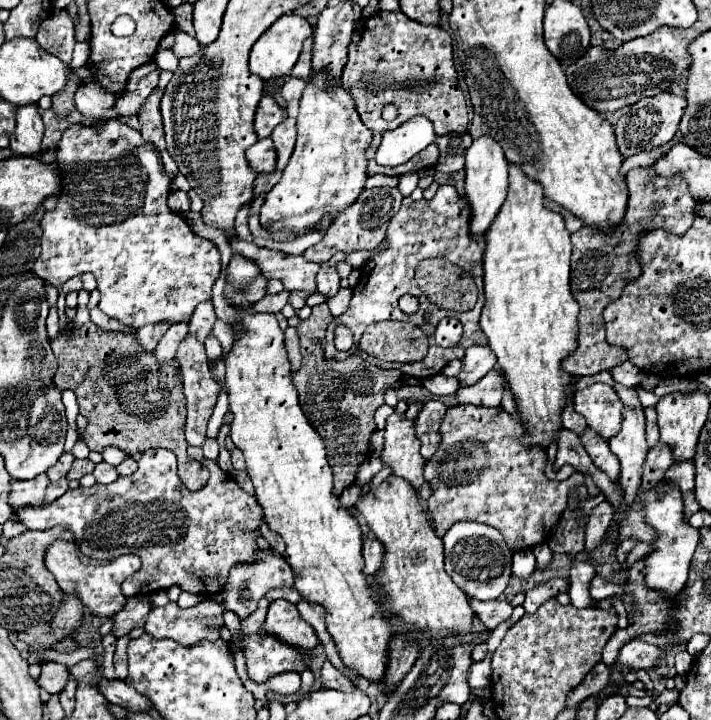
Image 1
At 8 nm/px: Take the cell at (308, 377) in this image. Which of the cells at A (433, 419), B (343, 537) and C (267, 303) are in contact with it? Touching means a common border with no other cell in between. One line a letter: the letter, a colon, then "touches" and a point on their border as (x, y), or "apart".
A: apart
B: touches (318, 435)
C: apart

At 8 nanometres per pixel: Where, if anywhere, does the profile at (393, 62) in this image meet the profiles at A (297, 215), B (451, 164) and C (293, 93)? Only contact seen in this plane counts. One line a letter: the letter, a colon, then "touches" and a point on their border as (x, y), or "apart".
A: touches (361, 120)
B: touches (451, 132)
C: apart

